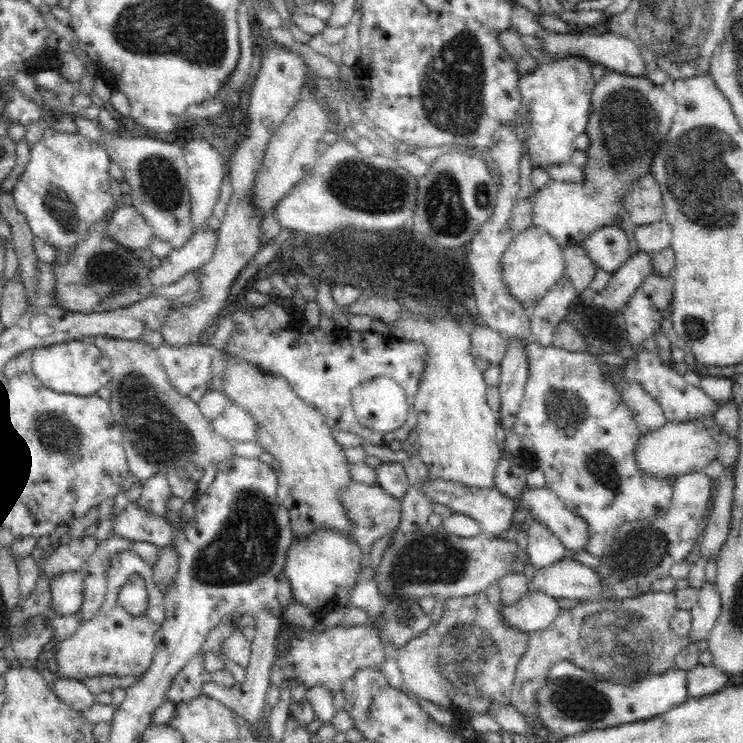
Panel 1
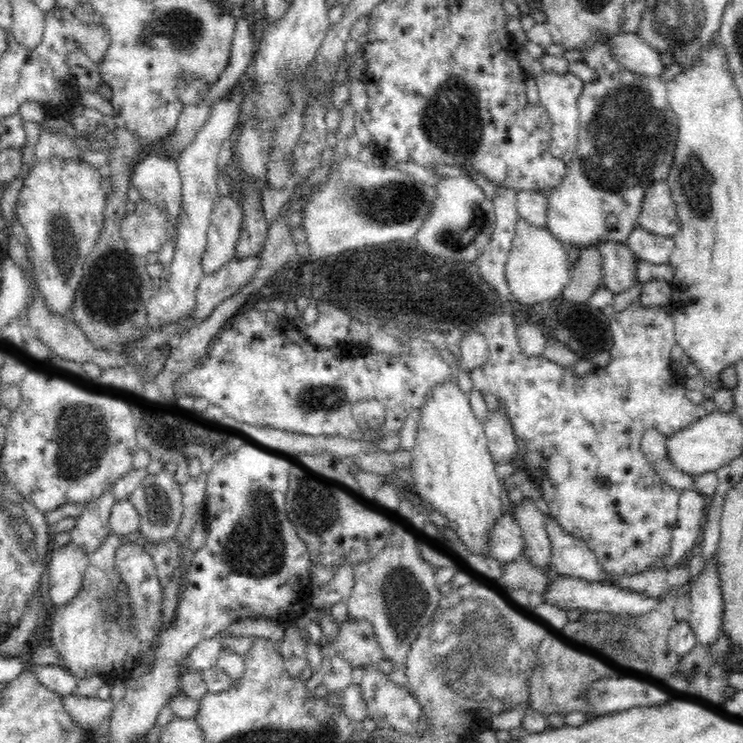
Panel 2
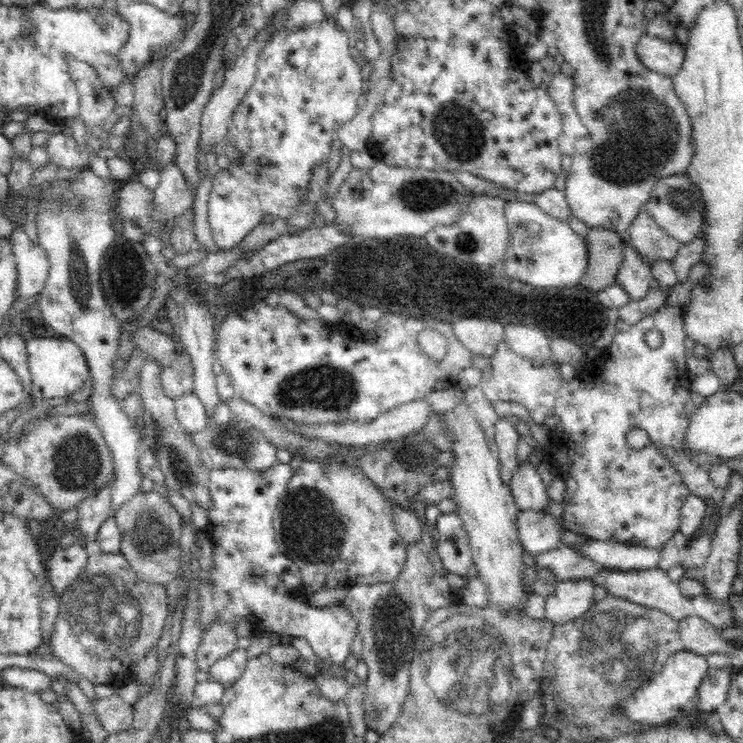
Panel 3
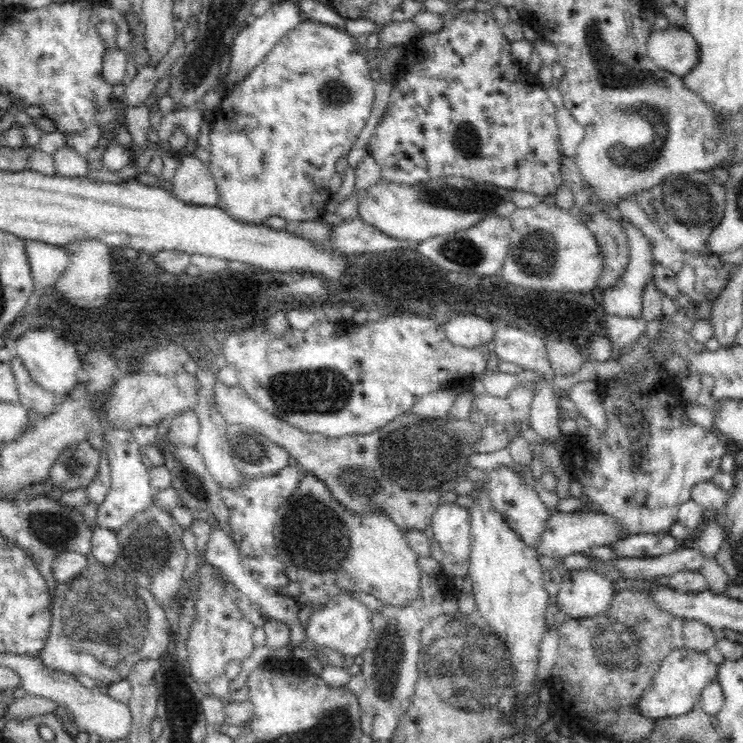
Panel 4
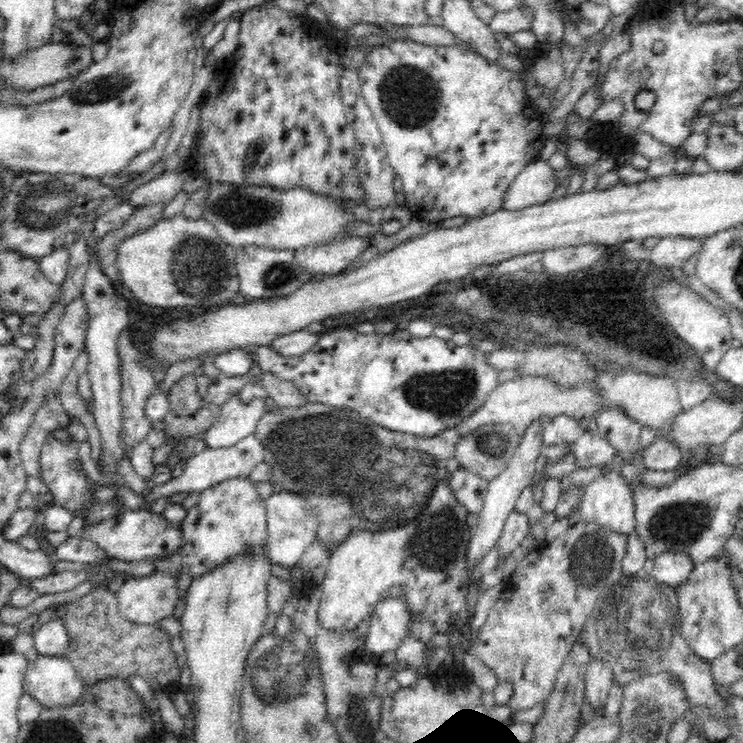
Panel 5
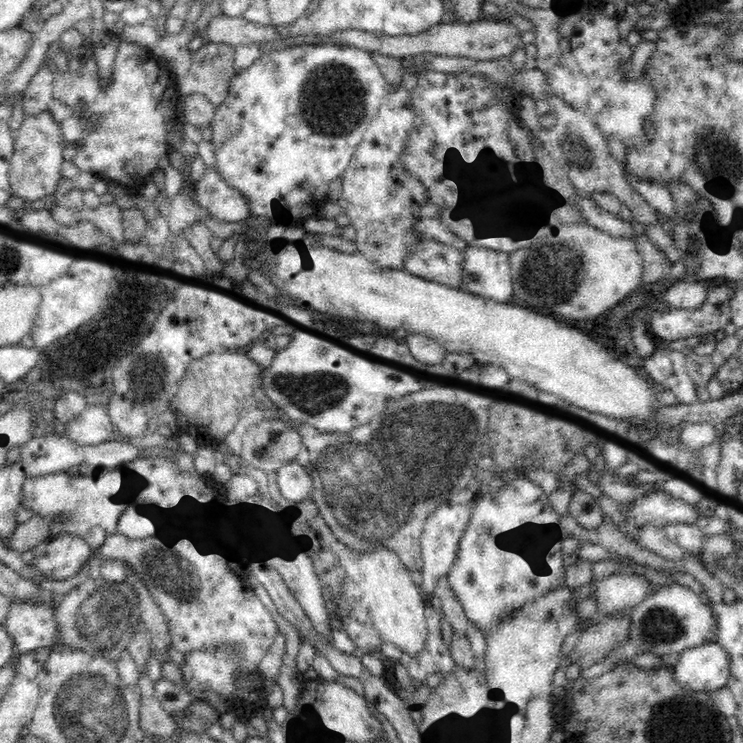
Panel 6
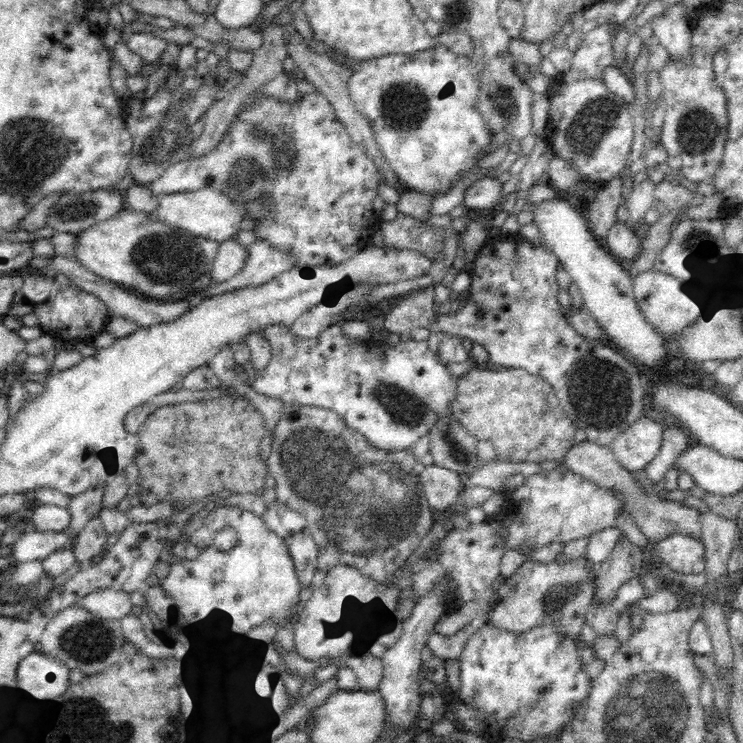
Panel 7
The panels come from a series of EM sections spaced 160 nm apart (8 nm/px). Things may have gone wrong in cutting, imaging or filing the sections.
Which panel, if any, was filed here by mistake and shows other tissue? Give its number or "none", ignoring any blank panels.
none

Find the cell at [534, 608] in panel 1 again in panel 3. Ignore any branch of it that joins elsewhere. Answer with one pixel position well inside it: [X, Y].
[572, 599]

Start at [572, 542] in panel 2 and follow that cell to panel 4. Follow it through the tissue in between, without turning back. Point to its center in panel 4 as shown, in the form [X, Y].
[644, 545]

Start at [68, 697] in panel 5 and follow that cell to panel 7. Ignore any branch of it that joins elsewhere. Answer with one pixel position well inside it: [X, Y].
[39, 677]

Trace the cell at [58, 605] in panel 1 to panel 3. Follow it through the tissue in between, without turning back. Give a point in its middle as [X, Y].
[66, 564]

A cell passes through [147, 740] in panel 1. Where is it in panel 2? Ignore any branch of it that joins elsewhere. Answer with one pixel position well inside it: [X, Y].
[179, 736]

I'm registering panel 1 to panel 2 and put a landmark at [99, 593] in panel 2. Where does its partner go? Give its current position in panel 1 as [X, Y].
[94, 602]

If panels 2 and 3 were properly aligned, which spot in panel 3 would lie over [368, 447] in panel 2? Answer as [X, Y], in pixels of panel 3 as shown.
[376, 432]

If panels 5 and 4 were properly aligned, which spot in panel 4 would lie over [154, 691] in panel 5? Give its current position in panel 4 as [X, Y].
[587, 686]

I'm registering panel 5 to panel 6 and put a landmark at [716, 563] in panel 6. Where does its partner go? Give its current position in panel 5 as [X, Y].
[31, 589]

